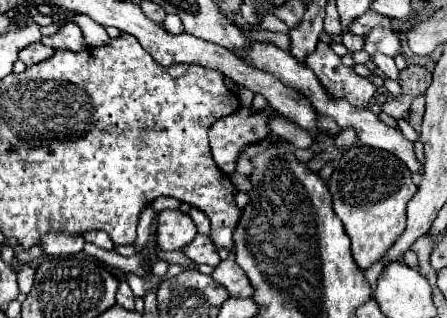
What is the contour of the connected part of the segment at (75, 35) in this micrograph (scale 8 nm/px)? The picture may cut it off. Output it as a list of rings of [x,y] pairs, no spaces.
[[[66,22],[58,28],[56,34],[52,36],[42,36],[42,44],[50,46],[54,50],[58,48],[66,48],[66,50],[84,50],[86,48],[86,40],[84,34],[80,30],[80,26],[76,22]]]

